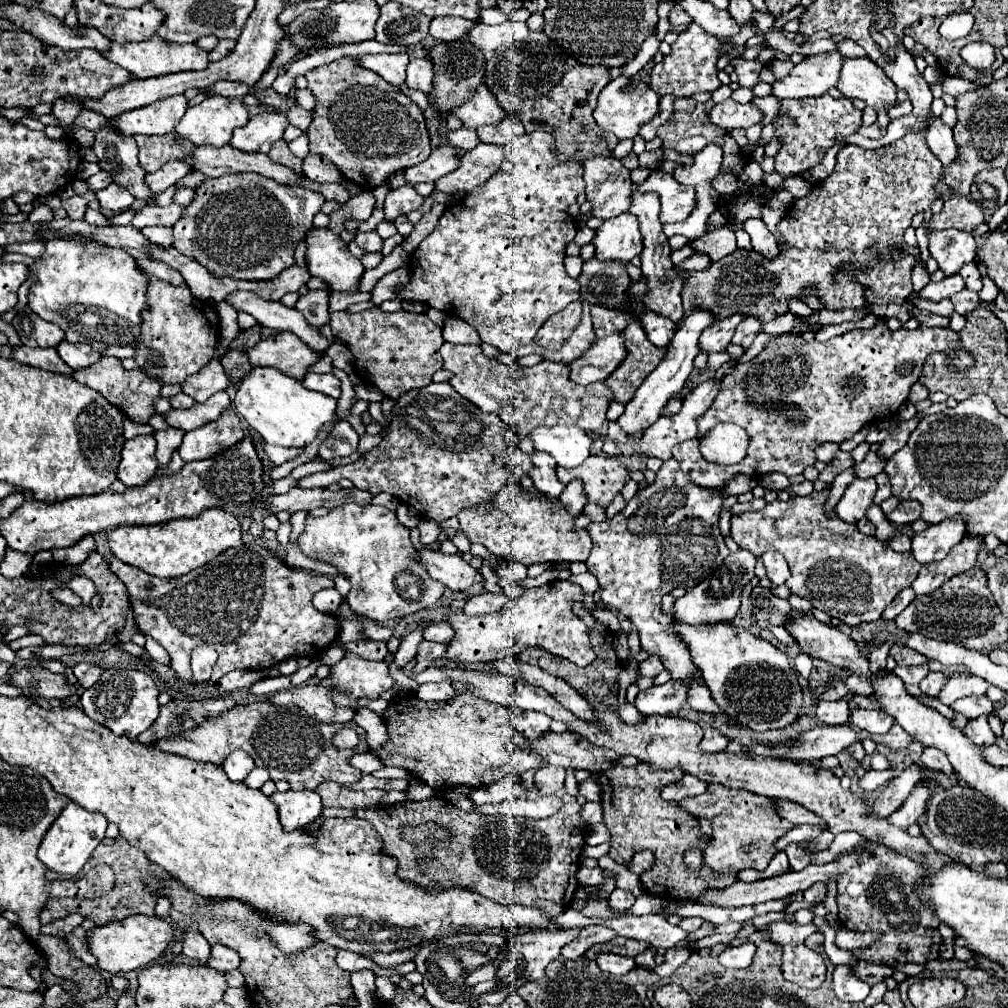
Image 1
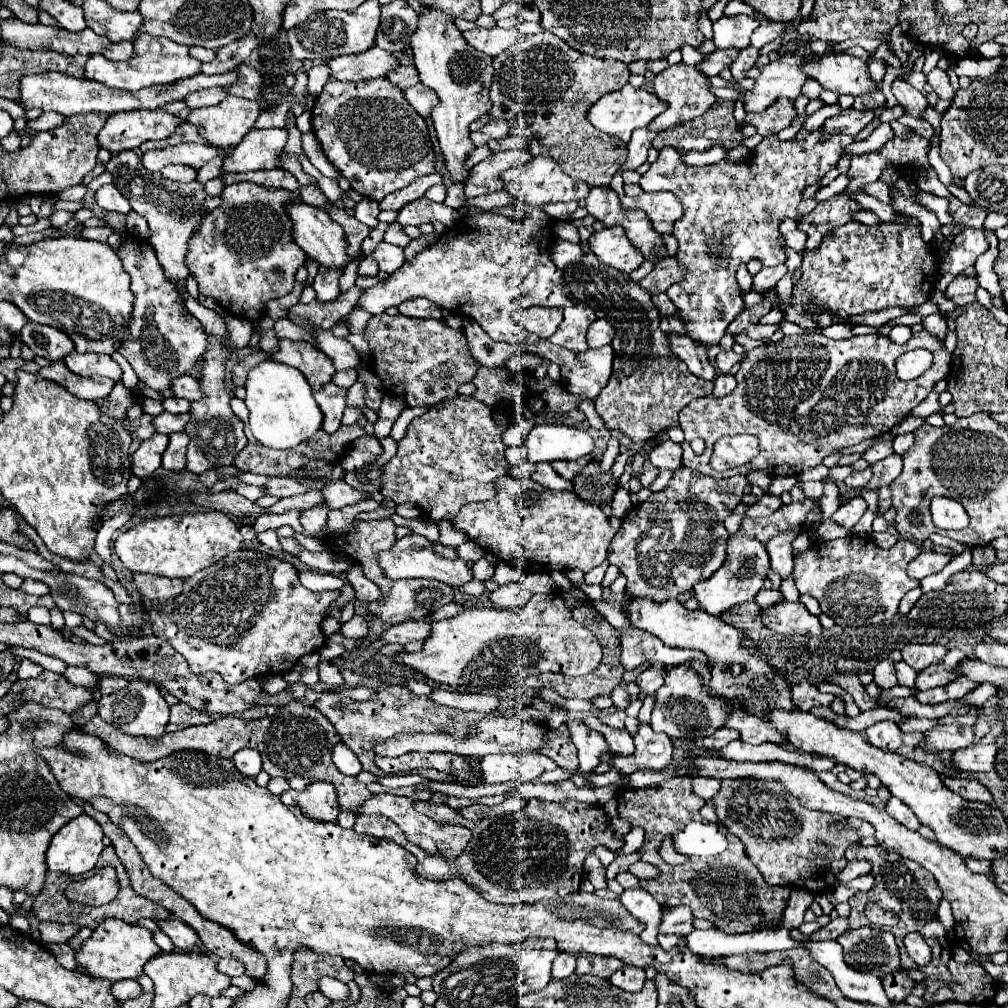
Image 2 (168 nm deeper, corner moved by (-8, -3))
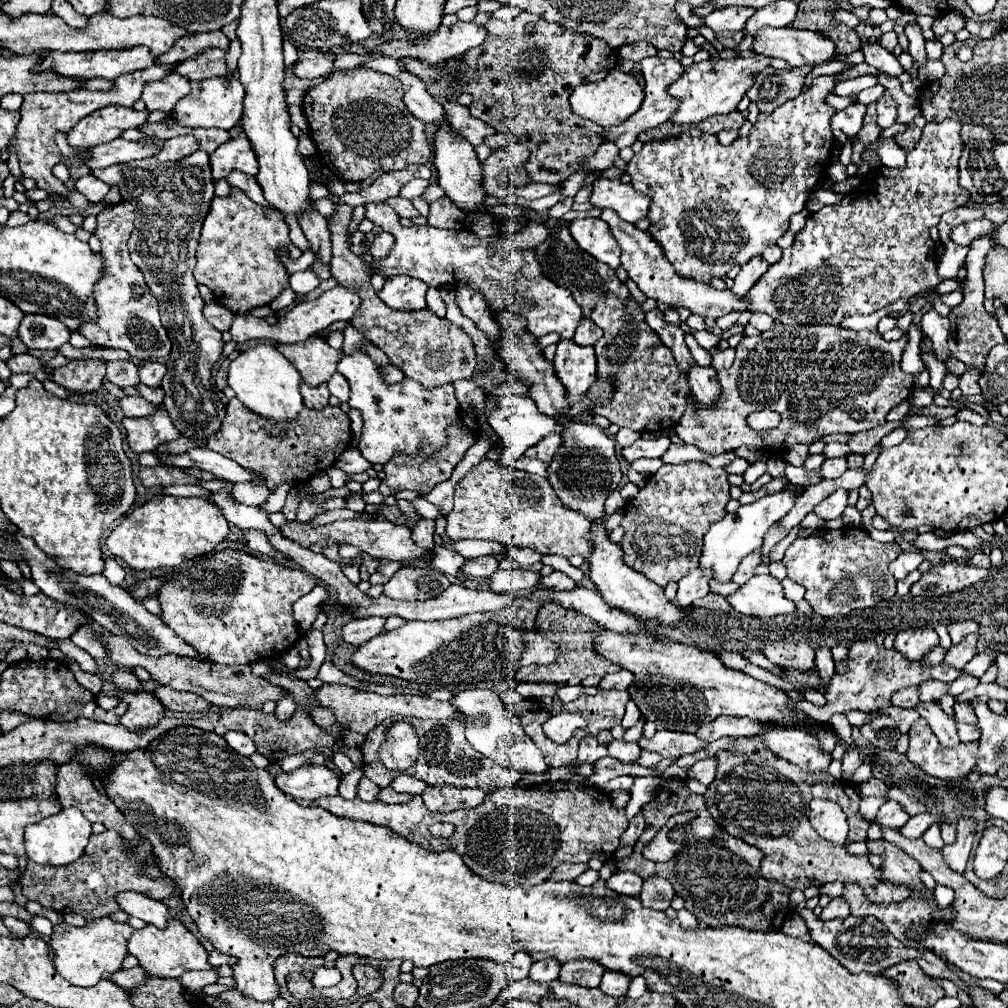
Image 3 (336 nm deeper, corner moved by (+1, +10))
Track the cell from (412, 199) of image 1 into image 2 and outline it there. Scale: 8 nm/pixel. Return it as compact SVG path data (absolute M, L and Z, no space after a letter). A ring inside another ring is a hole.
M427 197L411 201L397 213L399 225L421 225L421 223L441 221L447 229L451 229L451 225L457 225L459 219L461 219L459 211L455 211L443 203L433 203Z

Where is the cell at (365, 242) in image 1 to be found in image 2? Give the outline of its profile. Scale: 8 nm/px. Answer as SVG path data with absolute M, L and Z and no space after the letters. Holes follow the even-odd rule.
M381 241L373 253L373 257L377 259L379 263L379 269L385 271L385 273L393 273L397 271L403 263L405 263L405 255L403 255L403 249L397 247L397 245L391 245L391 243L385 243Z

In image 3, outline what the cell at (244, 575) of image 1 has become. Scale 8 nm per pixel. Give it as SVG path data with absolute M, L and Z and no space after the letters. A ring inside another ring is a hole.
M232 548L196 558L190 564L190 572L188 568L182 568L166 572L164 578L166 582L162 584L158 594L154 594L162 608L162 622L198 654L226 666L252 664L256 660L276 660L282 656L282 652L290 650L298 642L298 636L302 636L292 616L292 604L306 596L318 584L318 580L304 570L288 568L270 560L266 562L244 550Z

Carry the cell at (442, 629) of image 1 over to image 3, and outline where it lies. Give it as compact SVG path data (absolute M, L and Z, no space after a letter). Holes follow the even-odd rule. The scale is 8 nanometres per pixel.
M362 618L362 620L350 620L342 628L342 636L348 644L364 644L378 636L386 624L386 618Z

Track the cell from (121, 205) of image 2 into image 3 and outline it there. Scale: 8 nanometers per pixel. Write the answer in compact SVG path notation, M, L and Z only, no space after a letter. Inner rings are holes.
M86 174L76 182L76 190L84 194L90 202L100 202L110 192L110 186L104 182L98 182L98 178L94 178L92 174Z

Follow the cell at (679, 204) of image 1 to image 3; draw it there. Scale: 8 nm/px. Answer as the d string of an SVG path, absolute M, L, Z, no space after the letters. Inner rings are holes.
M598 180L594 186L590 204L596 208L612 208L616 210L622 220L626 222L638 222L646 218L648 206L650 206L650 196L636 192L632 184L624 184L620 180Z

